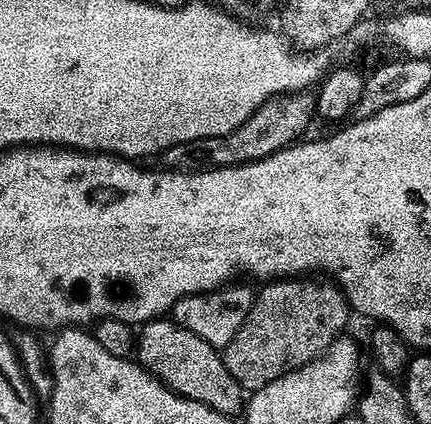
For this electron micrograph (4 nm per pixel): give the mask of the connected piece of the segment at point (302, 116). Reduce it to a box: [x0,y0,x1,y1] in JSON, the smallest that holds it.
[160,91,316,172]

